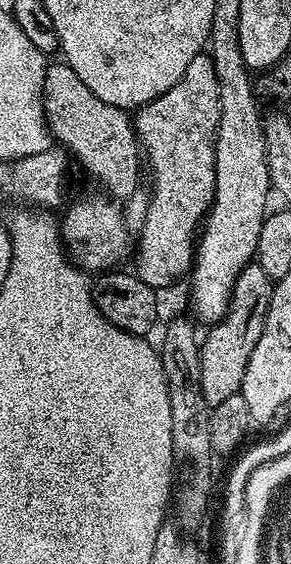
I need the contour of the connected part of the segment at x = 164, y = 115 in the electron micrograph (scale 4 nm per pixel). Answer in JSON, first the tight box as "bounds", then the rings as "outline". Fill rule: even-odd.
{"bounds":[132,53,220,290],"outline":[[[203,53],[192,57],[192,61],[188,65],[186,72],[180,77],[180,81],[176,81],[176,85],[172,85],[172,89],[168,89],[168,93],[164,93],[160,97],[153,99],[151,103],[146,103],[144,106],[137,108],[133,112],[132,122],[134,132],[138,135],[138,142],[141,150],[144,152],[145,158],[148,160],[148,167],[154,170],[154,192],[150,195],[150,204],[146,207],[146,216],[142,219],[142,236],[137,236],[136,239],[136,259],[138,261],[134,267],[137,274],[145,284],[155,290],[171,287],[177,284],[177,280],[191,270],[195,251],[196,232],[199,230],[200,224],[203,222],[204,216],[209,212],[210,205],[214,201],[214,186],[216,185],[216,169],[214,168],[214,142],[218,136],[218,118],[220,117],[220,89],[216,81],[216,65],[214,58],[209,53]]]}

